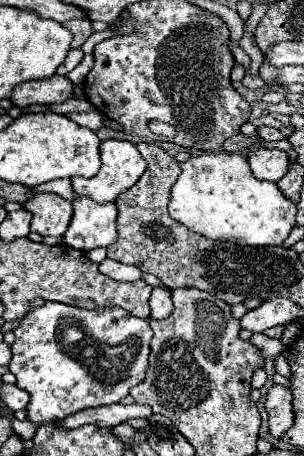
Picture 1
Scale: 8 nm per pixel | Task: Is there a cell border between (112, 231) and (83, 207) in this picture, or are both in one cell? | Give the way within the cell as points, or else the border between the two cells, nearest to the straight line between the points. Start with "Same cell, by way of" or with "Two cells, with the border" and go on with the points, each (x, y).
Same cell, by way of (107, 231), (86, 225)

